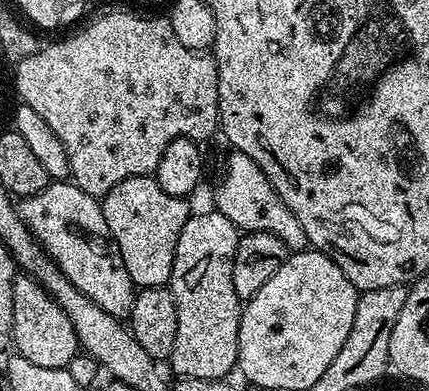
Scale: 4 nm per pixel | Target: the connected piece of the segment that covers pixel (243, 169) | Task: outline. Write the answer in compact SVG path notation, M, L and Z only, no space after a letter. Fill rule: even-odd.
M237 151L227 152L226 174L218 181L218 190L214 193L213 208L224 215L242 233L271 233L276 235L287 250L301 251L307 248L304 227L300 227L300 219L288 211L288 207L276 195L272 183L268 183L268 175L260 171L260 167L248 155Z

